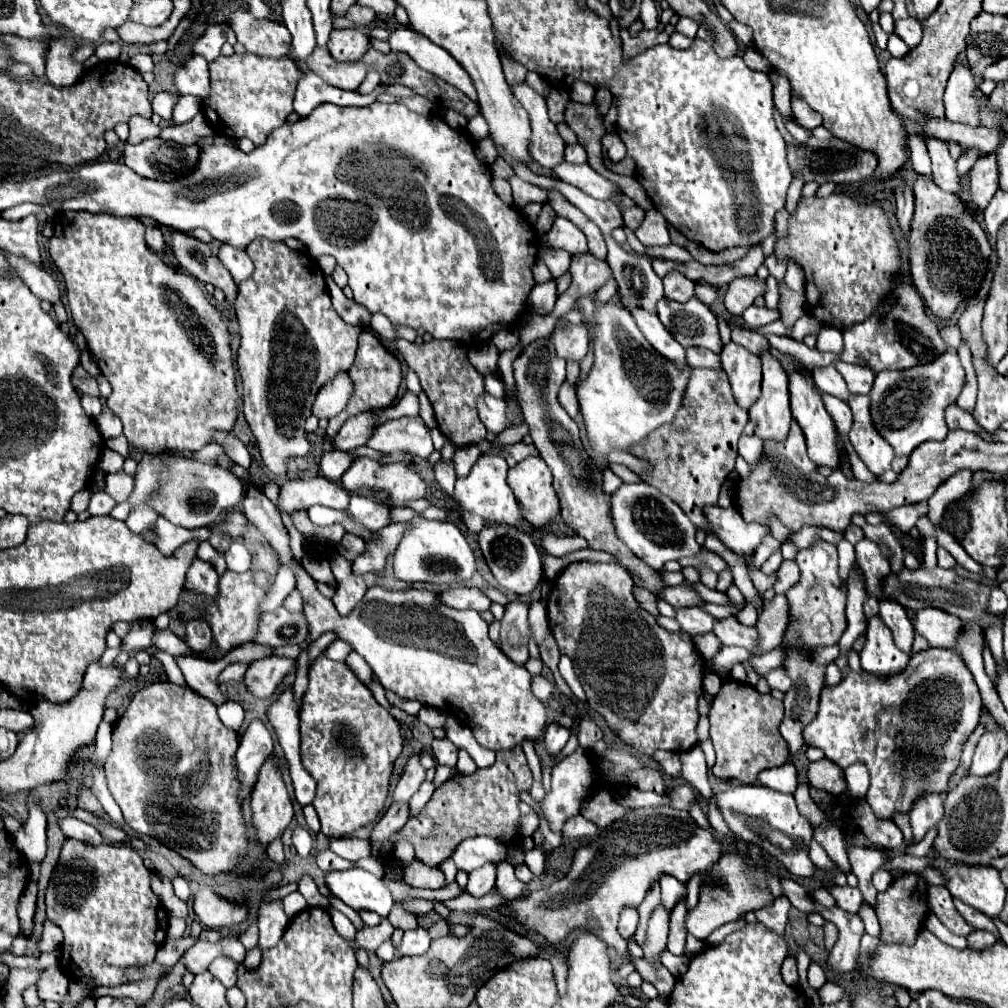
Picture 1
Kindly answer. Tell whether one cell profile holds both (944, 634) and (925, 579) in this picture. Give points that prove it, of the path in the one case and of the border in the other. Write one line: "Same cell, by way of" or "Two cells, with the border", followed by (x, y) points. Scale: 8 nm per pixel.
Two cells, with the border (914, 613), (914, 611), (921, 608), (935, 607), (949, 612), (949, 614), (954, 614), (964, 621)

